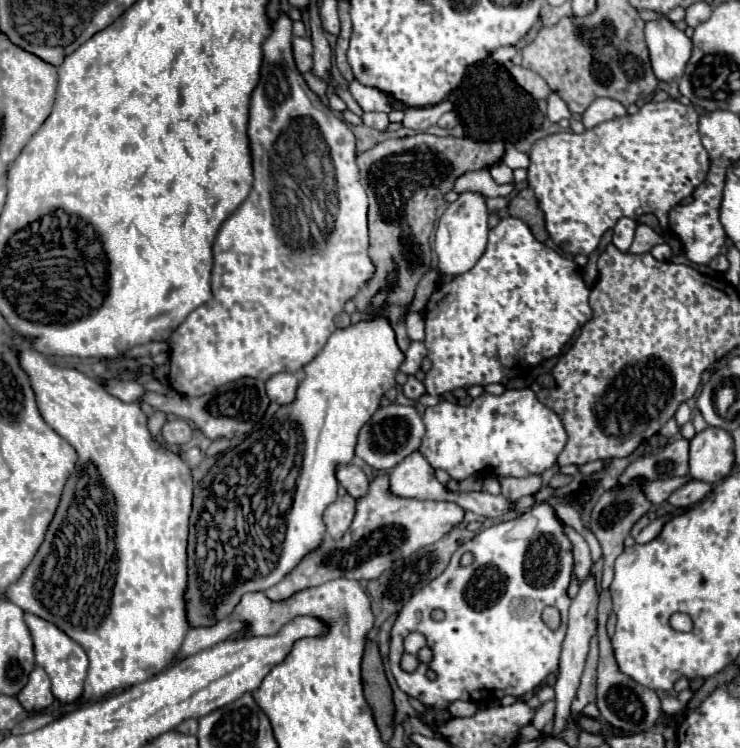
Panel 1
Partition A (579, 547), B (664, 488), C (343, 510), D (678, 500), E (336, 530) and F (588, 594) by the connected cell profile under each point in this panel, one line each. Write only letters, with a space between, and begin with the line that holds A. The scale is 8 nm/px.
A
B
C E
D
F

